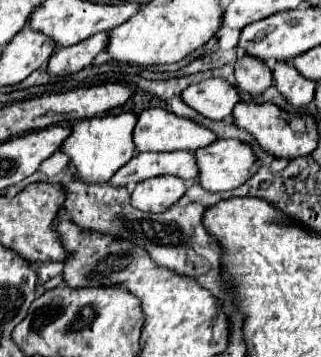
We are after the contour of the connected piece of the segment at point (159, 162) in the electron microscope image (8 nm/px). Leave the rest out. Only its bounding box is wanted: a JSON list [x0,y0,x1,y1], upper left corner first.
[111,151,197,185]

